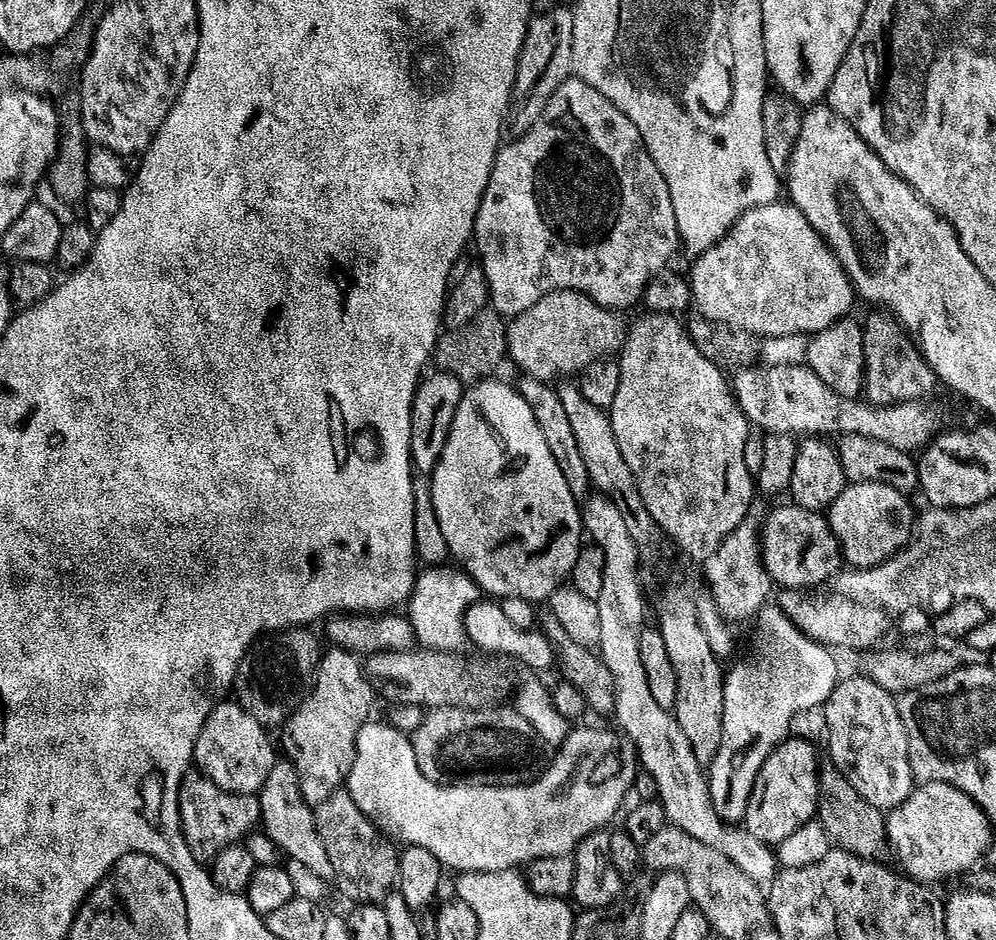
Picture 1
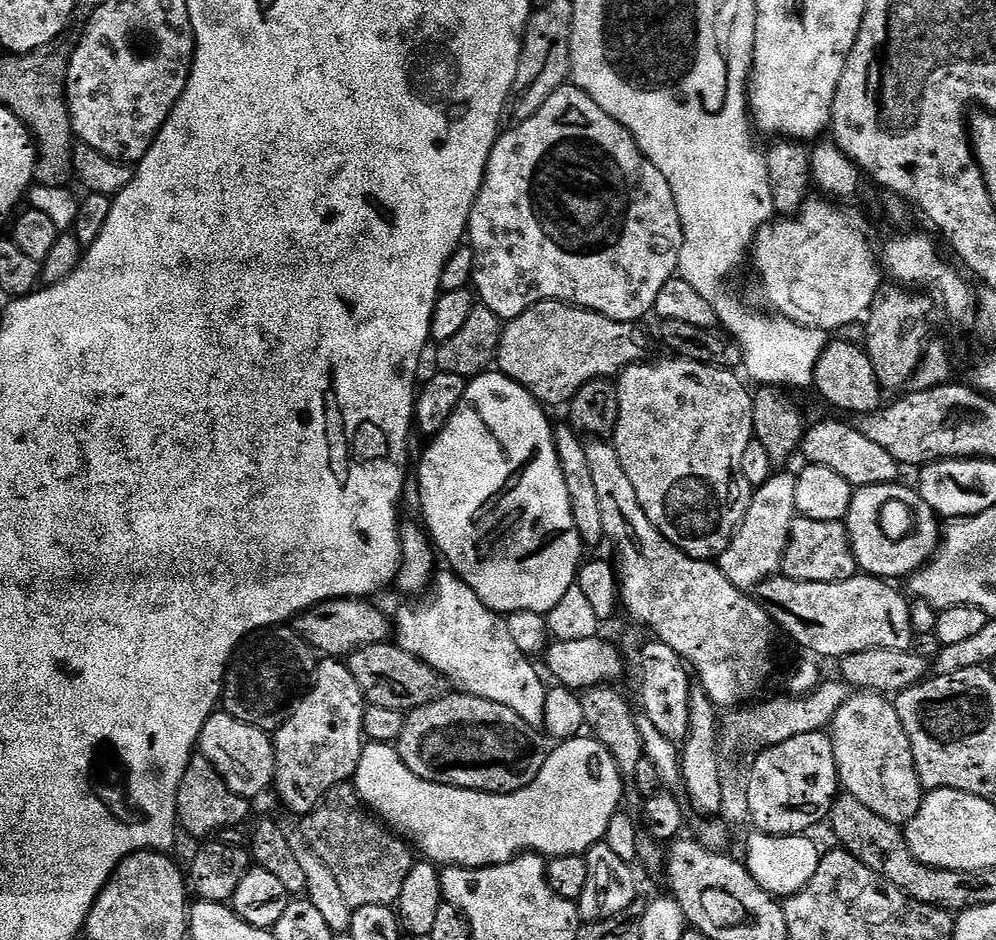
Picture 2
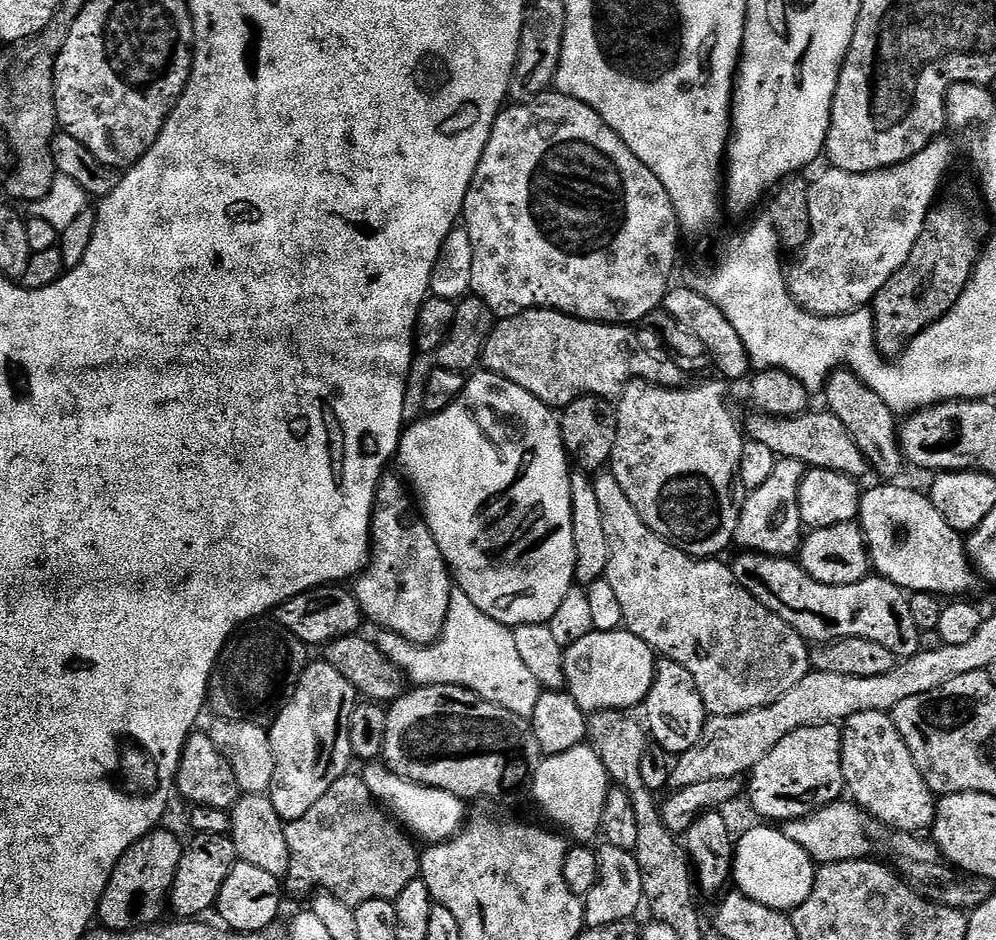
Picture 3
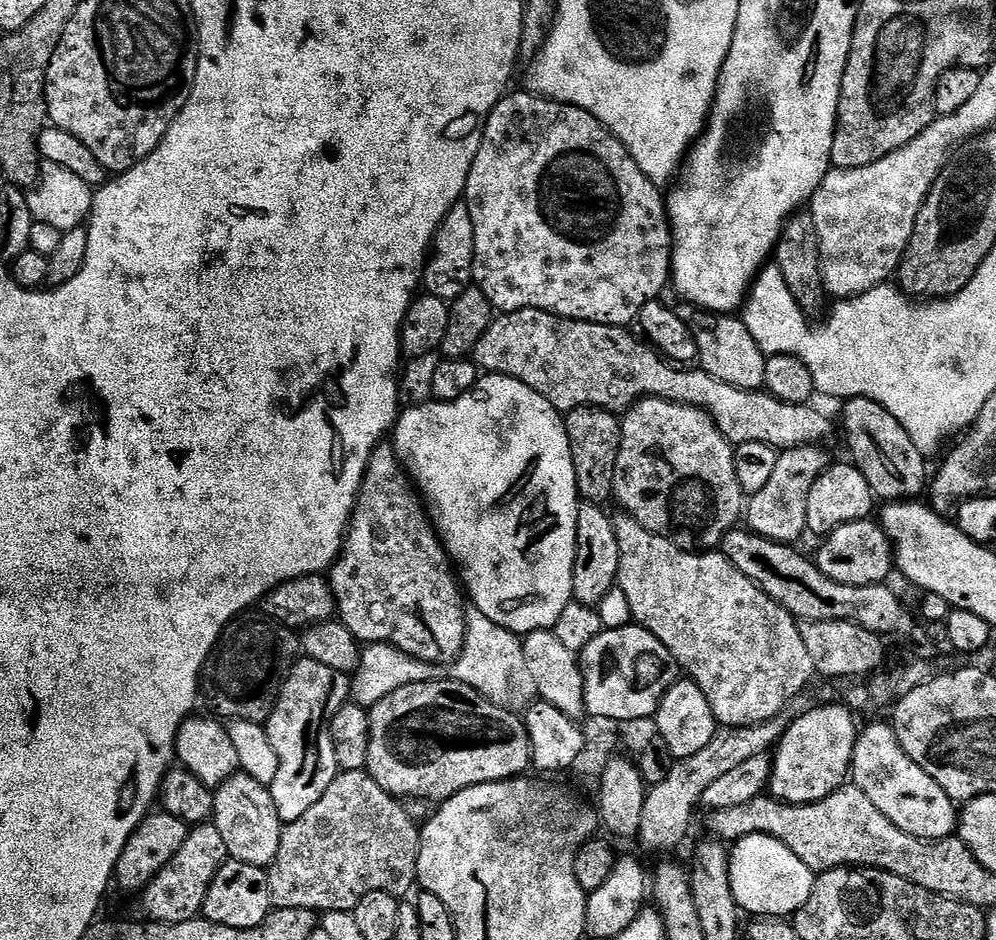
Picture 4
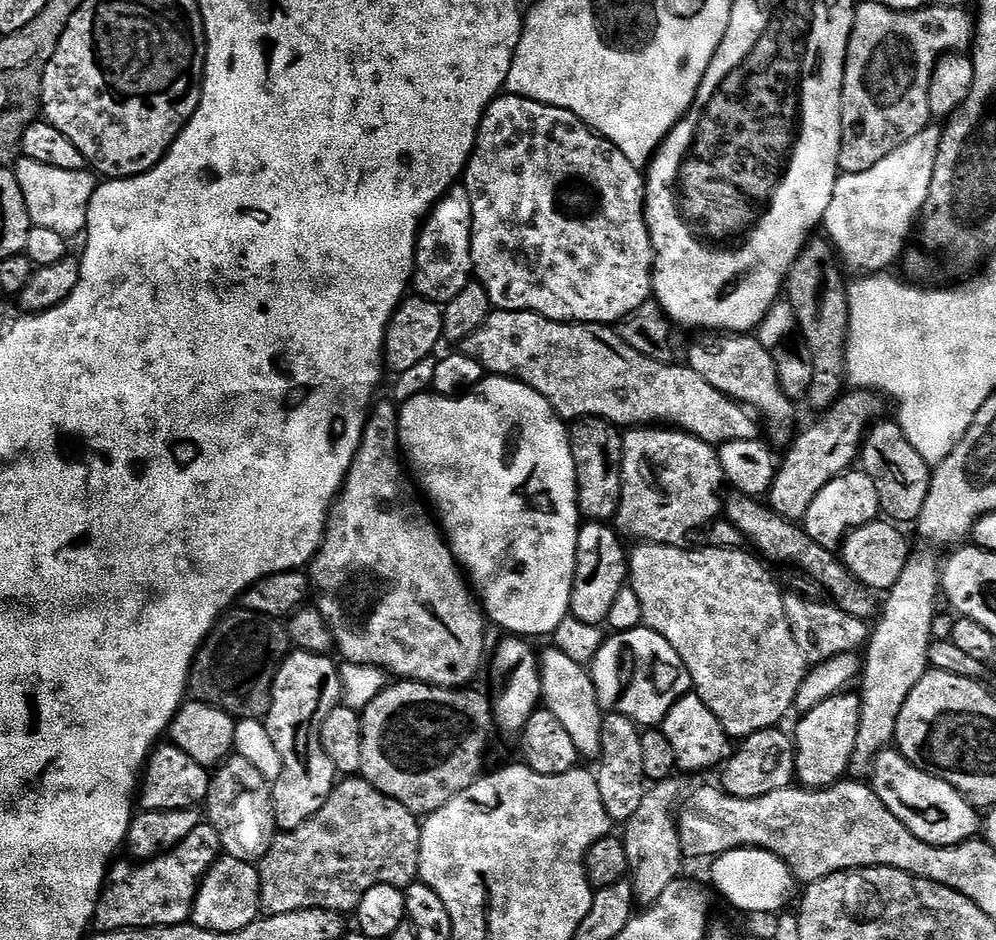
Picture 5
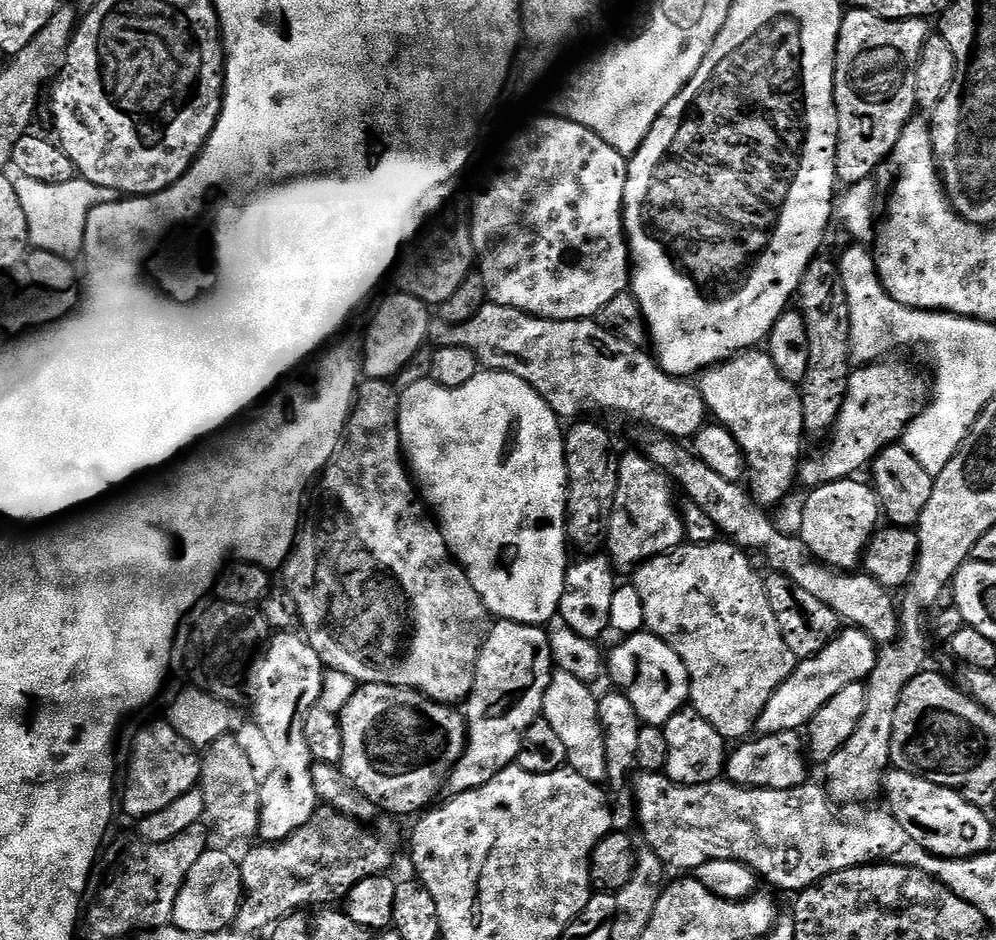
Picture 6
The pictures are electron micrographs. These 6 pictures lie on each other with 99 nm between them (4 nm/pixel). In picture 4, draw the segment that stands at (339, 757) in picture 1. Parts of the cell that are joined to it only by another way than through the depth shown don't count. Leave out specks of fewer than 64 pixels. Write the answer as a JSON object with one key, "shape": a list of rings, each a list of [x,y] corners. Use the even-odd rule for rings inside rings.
{"shape":[[[307,658],[293,666],[272,717],[266,722],[270,746],[278,754],[278,778],[270,787],[281,824],[298,822],[314,802],[323,798],[338,775],[330,718],[349,700],[350,680],[345,673]]]}

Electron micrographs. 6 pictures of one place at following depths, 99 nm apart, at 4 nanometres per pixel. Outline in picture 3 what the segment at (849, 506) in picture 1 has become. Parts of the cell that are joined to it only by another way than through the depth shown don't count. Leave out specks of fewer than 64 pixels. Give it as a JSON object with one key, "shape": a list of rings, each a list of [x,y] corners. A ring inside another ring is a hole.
{"shape":[[[880,482],[860,498],[858,523],[868,543],[871,567],[908,594],[930,592],[944,598],[968,594],[978,576],[968,558],[965,537],[938,514],[934,502],[925,493],[923,496],[912,488],[898,485]]]}

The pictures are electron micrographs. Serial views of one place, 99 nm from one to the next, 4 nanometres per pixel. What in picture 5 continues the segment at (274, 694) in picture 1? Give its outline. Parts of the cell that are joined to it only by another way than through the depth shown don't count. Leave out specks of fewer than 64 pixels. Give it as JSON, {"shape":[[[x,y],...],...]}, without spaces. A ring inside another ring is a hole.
{"shape":[[[239,606],[217,620],[192,662],[190,692],[197,700],[223,708],[237,720],[264,720],[272,705],[272,683],[280,663],[293,651],[287,627],[279,619]]]}

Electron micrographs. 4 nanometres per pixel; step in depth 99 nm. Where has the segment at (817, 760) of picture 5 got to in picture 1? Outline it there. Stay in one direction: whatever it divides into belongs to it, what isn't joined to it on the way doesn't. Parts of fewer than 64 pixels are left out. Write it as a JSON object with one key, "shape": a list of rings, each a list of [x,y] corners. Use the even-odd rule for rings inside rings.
{"shape":[[[789,738],[770,754],[770,758],[762,766],[758,782],[754,786],[754,794],[750,798],[750,806],[746,810],[743,827],[747,828],[758,842],[766,846],[778,846],[790,838],[790,834],[798,834],[802,826],[813,823],[820,810],[820,773],[816,764],[816,748],[808,740]]]}

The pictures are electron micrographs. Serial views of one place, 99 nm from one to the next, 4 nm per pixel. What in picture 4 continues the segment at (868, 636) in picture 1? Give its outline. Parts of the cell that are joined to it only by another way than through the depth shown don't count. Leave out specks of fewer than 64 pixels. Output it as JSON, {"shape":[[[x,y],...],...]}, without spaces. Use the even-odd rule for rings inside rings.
{"shape":[[[735,528],[723,536],[719,551],[731,562],[737,566],[742,574],[746,575],[752,581],[756,582],[759,588],[772,600],[778,602],[792,616],[802,622],[810,621],[838,621],[852,620],[856,624],[862,625],[864,629],[878,633],[883,637],[896,636],[899,642],[910,651],[917,659],[933,659],[936,654],[936,648],[931,644],[926,632],[926,626],[915,616],[904,608],[901,600],[895,592],[890,590],[889,585],[875,584],[870,587],[852,587],[844,583],[836,583],[818,570],[815,561],[808,559],[796,551],[791,545],[774,543],[772,540],[762,539],[761,536],[746,528]]]}

